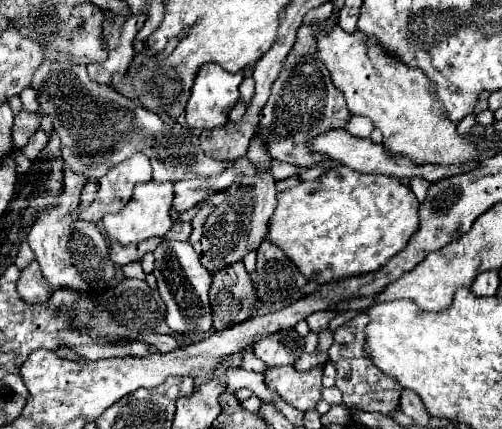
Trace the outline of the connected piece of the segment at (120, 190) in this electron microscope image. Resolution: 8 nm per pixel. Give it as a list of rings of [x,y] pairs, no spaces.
[[[143,151],[133,153],[129,159],[113,165],[103,177],[97,179],[99,189],[95,201],[79,213],[79,219],[101,221],[105,213],[115,213],[131,199],[133,187],[137,183],[147,183],[151,179],[149,157]]]

